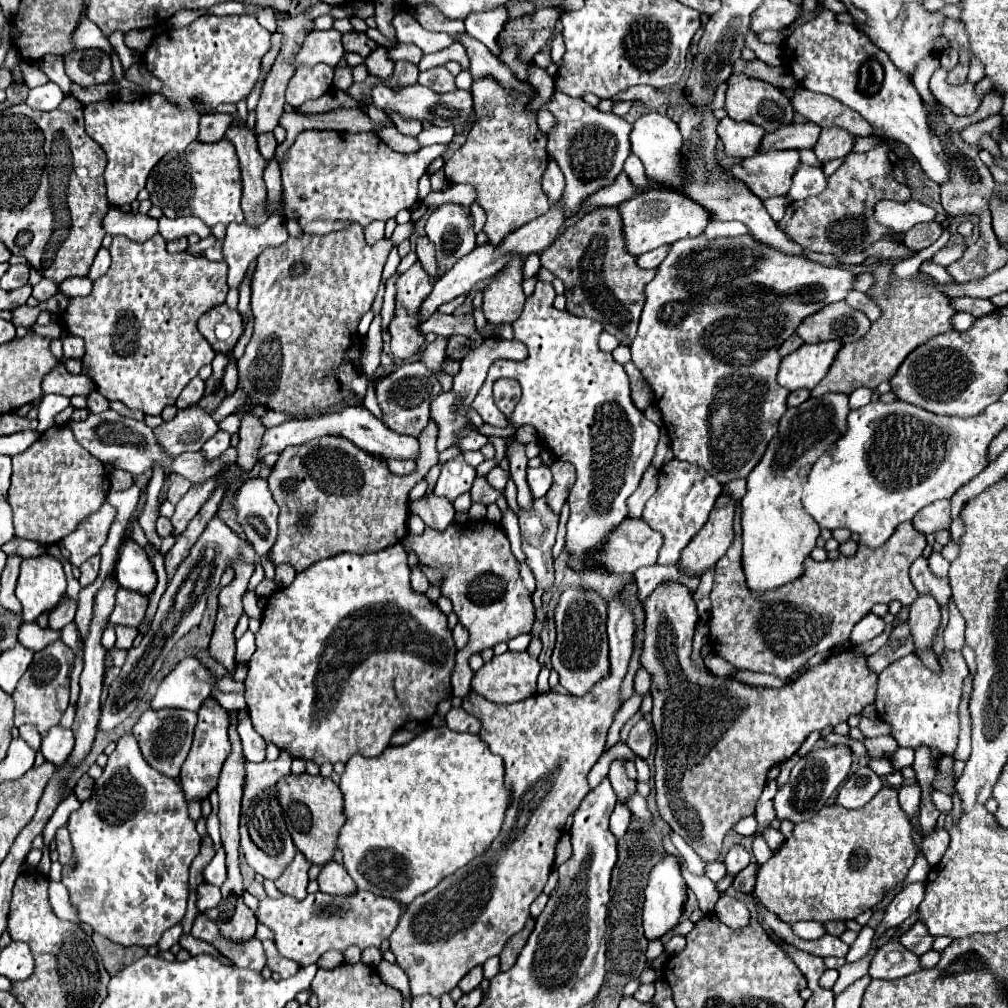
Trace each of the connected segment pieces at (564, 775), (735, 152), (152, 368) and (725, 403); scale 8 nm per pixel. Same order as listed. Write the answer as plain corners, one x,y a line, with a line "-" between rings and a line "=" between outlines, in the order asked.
614,598
608,608
608,640
610,640
610,670
612,674
592,688
582,698
558,692
534,694
516,704
496,704
480,694
470,694
464,698
462,708
482,722
480,738
490,746
490,750
504,758
506,780
504,786
510,792
510,804
506,808
504,824
498,838
486,848
484,854
476,856
470,864
462,866
454,874
446,876
438,886
426,894
414,898
408,904
406,914
400,918
398,928
390,936
390,950
398,958
398,966
410,978
412,996
430,994
440,998
448,994
474,966
484,964
490,956
502,952
506,940
520,932
530,918
530,904
542,894
548,874
554,866
554,846
562,836
566,818
580,806
582,798
590,792
586,776
590,768
600,760
606,746
606,732
612,724
616,710
620,708
620,682
626,674
632,656
632,634
634,616
622,598
=
726,116
720,120
718,136
728,156
744,160
758,154
758,146
764,138
764,130
752,122
738,122
=
156,234
146,242
132,242
126,236
114,236
112,266
98,278
88,296
70,298
70,306
62,314
66,332
84,340
86,354
82,366
88,370
88,378
94,380
96,390
108,400
120,400
132,410
158,416
164,406
176,402
184,386
198,374
204,364
210,364
214,350
196,328
198,318
214,304
224,302
228,292
228,266
226,262
210,262
204,256
180,252
170,254
166,240
=
704,234
696,236
696,238
686,238
686,240
678,240
672,244
666,260
658,266
658,274
654,276
654,280
646,286
646,304
640,316
640,326
638,326
638,334
634,338
634,342
630,344
632,350
632,362
634,366
642,372
642,376
648,380
648,384
654,390
656,396
656,408
662,412
664,418
664,428
668,430
670,442
672,442
672,452
676,460
686,460
690,464
702,466
710,476
714,476
722,486
730,480
736,478
746,478
752,468
760,462
760,458
764,456
764,450
768,446
768,442
774,438
774,434
778,432
778,422
782,418
782,414
786,412
786,398
788,398
788,390
782,388
776,382
776,374
778,374
778,366
780,366
780,356
778,356
778,348
780,344
792,336
794,328
810,314
818,312
820,308
824,308
830,302
838,302
844,300
844,296
850,292
852,280
854,280
854,272
846,270
846,268
838,268
838,266
822,266
818,262
812,262
808,258
798,258
798,256
786,256
780,254
760,242
756,242
750,234
746,236
738,236
738,238
716,238
716,240
708,240

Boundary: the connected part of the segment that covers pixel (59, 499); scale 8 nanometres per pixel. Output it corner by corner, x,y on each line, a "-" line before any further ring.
52,426
26,452
12,456
12,484
8,502
14,512
18,538
54,544
68,536
80,520
100,508
106,500
110,482
98,458
82,450
66,426

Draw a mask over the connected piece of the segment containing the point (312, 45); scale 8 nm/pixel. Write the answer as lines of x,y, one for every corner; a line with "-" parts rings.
332,28
326,32
310,32
302,44
302,50
294,56
294,70
298,70
298,66
314,66
318,62
336,66
344,54
340,38
342,34

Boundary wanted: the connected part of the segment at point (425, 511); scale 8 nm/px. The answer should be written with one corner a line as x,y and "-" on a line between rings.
432,494
428,498
420,498
416,502
410,502
410,514
418,514
428,528
442,532
454,522
456,510
446,498
438,498

